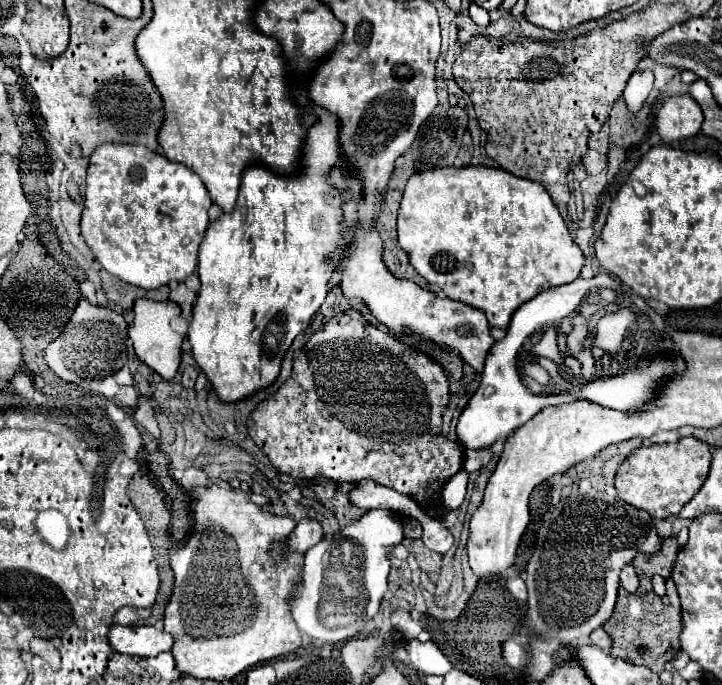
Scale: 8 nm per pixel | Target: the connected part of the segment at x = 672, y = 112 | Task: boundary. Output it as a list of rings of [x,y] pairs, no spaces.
[[[691,94],[671,96],[663,102],[661,110],[657,112],[657,132],[663,142],[691,138],[699,132],[703,122],[703,112]]]

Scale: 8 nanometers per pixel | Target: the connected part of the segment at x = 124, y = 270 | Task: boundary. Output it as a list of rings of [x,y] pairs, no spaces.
[[[103,144],[99,146],[93,154],[91,154],[91,162],[89,162],[89,168],[87,168],[87,194],[85,194],[85,208],[83,208],[83,216],[81,216],[81,234],[85,238],[85,242],[89,244],[89,248],[93,250],[93,254],[97,256],[97,260],[101,262],[101,266],[121,278],[123,282],[129,282],[133,286],[139,286],[139,288],[145,288],[145,290],[151,290],[151,288],[159,288],[159,286],[165,286],[169,282],[183,282],[185,278],[189,278],[195,268],[197,268],[197,252],[199,252],[199,246],[203,242],[203,236],[205,236],[205,230],[209,226],[209,216],[207,216],[207,210],[211,206],[211,198],[209,198],[209,192],[207,188],[201,184],[199,176],[195,176],[195,172],[191,172],[189,168],[185,168],[183,164],[179,162],[169,162],[165,156],[161,154],[155,154],[151,150],[147,150],[145,146],[131,146],[131,144]]]

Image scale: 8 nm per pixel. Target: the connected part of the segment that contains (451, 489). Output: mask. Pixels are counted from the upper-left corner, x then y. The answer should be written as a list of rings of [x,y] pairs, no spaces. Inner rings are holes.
[[[459,470],[443,486],[443,492],[441,492],[443,506],[449,508],[449,510],[457,510],[461,506],[463,498],[465,498],[465,488],[467,488],[467,472],[465,470]]]

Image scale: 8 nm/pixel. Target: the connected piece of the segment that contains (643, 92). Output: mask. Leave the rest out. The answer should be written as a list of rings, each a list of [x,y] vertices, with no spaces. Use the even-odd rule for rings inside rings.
[[[635,70],[631,74],[631,78],[627,82],[627,88],[623,92],[623,98],[625,98],[631,112],[637,112],[643,106],[643,102],[647,100],[647,96],[653,88],[653,80],[655,80],[655,76],[653,76],[651,70],[643,70],[643,72]]]

